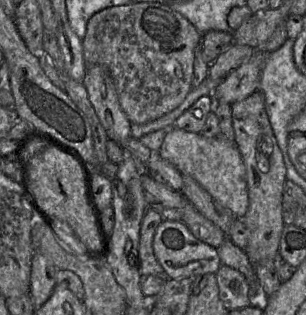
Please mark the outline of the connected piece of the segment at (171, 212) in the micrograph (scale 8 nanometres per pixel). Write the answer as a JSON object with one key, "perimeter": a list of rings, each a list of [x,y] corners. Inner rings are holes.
{"perimeter":[[[147,172],[141,175],[144,198],[150,208],[155,209],[164,220],[181,221],[182,211],[187,202],[180,191],[173,191],[168,186],[155,181]]]}

